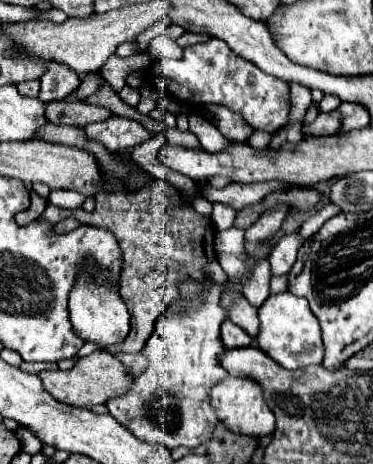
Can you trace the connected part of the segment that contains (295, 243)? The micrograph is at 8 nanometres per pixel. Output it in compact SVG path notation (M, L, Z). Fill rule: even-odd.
M298 233L292 235L284 235L276 247L272 249L268 261L270 261L270 273L272 275L286 275L290 271L290 267L296 261L296 251L300 249L302 239Z

